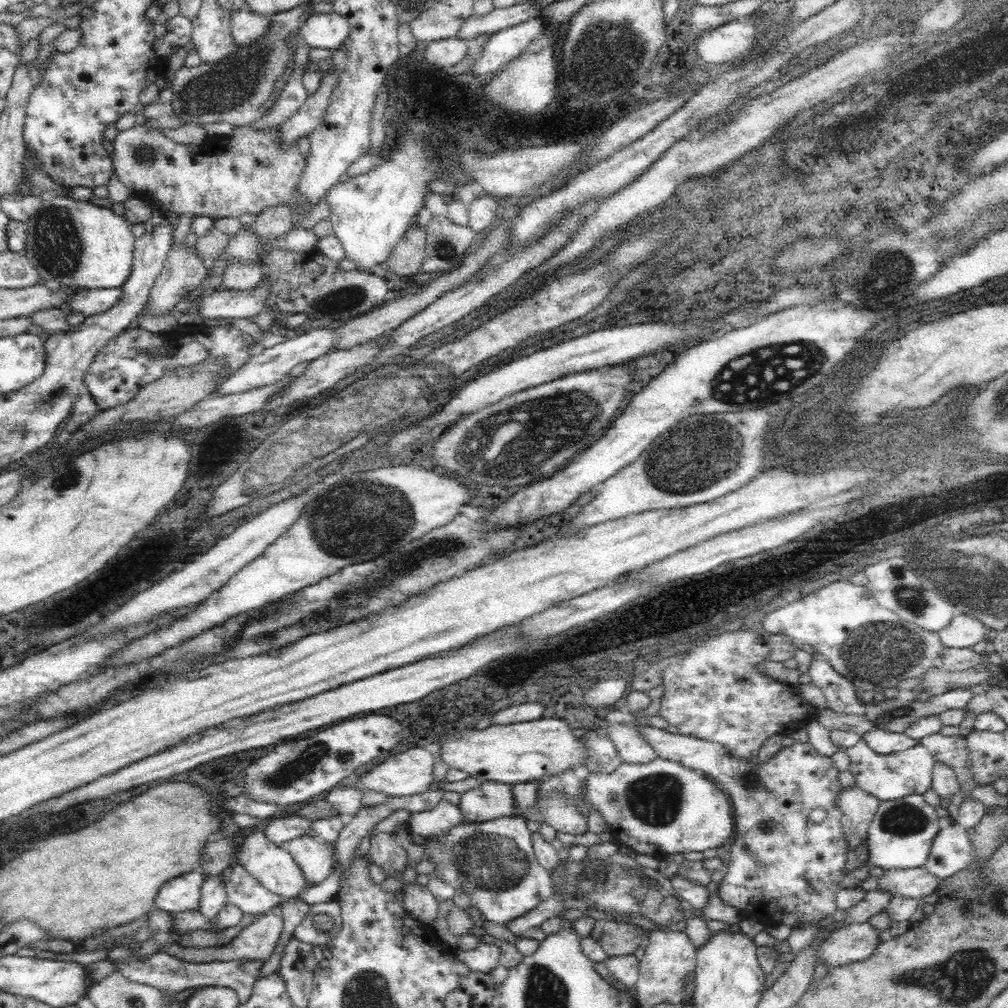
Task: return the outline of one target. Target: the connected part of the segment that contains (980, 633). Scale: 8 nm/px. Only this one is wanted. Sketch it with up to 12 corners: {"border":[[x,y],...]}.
{"border":[[956,613],[938,630],[942,644],[971,648],[988,628],[973,616]]}

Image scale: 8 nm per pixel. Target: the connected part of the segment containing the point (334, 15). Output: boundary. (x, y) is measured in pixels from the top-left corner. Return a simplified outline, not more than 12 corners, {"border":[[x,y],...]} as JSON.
{"border":[[336,11],[308,15],[302,38],[334,50],[348,38],[350,23]]}

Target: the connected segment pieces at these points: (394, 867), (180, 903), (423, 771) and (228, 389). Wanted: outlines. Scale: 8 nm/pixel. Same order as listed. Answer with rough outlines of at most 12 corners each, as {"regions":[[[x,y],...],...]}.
{"regions":[[[377,832],[369,848],[371,862],[387,876],[400,876],[406,850],[393,834]],[[201,870],[161,886],[154,908],[172,914],[199,911]],[[410,748],[362,774],[390,797],[423,794],[434,782],[430,751]],[[310,329],[252,355],[208,397],[288,377],[330,353],[332,329]]]}

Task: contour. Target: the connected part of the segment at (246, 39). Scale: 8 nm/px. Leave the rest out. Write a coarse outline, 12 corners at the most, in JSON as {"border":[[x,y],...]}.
{"border":[[244,8],[231,13],[238,46],[254,42],[270,26],[267,16]]}

